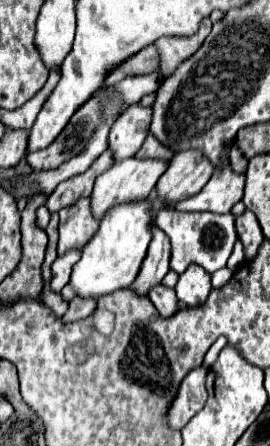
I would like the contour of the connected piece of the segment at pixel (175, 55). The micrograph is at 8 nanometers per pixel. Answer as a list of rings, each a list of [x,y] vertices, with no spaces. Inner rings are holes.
[[[205,18],[199,26],[199,30],[193,34],[193,36],[183,36],[183,38],[177,38],[177,36],[167,36],[167,38],[159,38],[155,42],[155,46],[159,48],[159,54],[161,54],[161,72],[165,76],[171,76],[171,72],[175,72],[175,68],[187,60],[189,56],[193,56],[203,40],[209,36],[211,32],[211,20]]]

